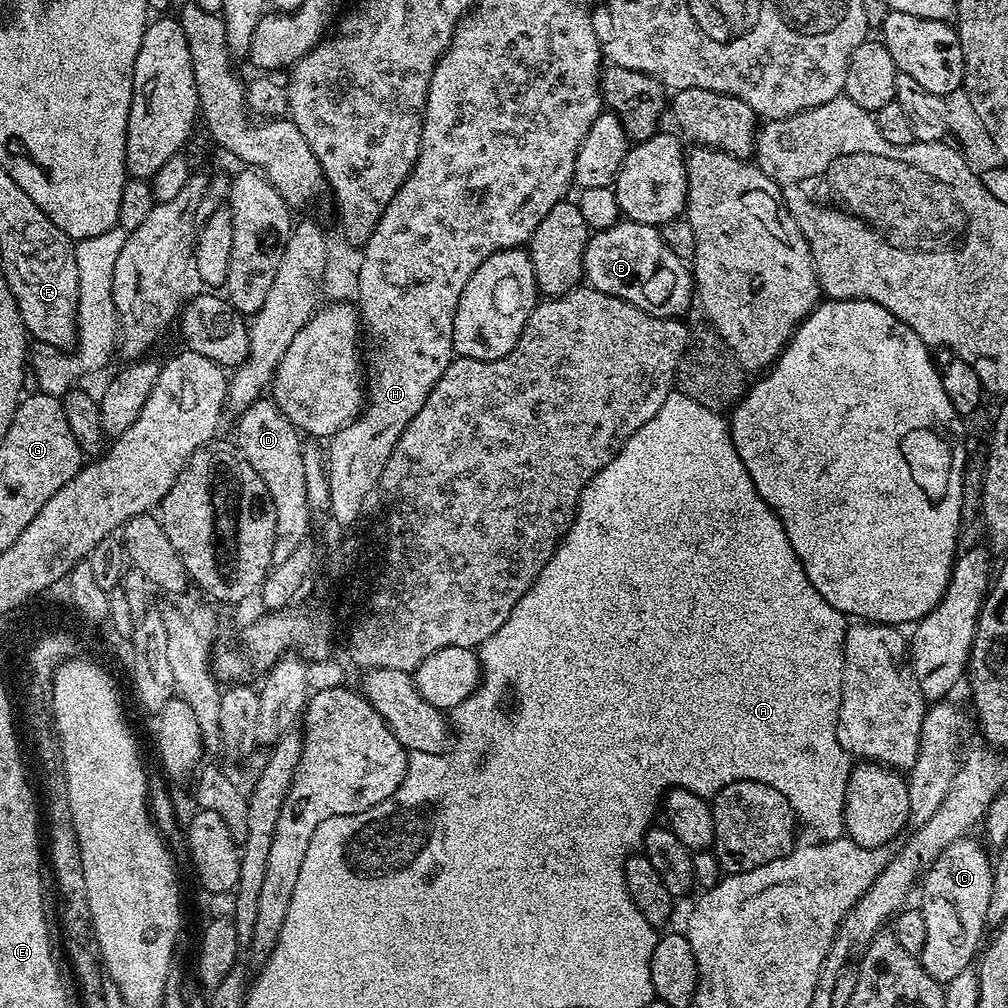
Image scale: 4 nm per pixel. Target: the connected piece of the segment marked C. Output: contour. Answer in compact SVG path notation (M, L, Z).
M972 834L959 836L937 860L928 865L922 876L924 893L920 896L918 907L926 918L926 946L922 946L918 959L941 986L946 986L958 978L958 974L973 967L982 948L980 939L984 936L984 928L989 927L994 864L991 859L988 861L989 849L983 843L980 845L974 837Z

